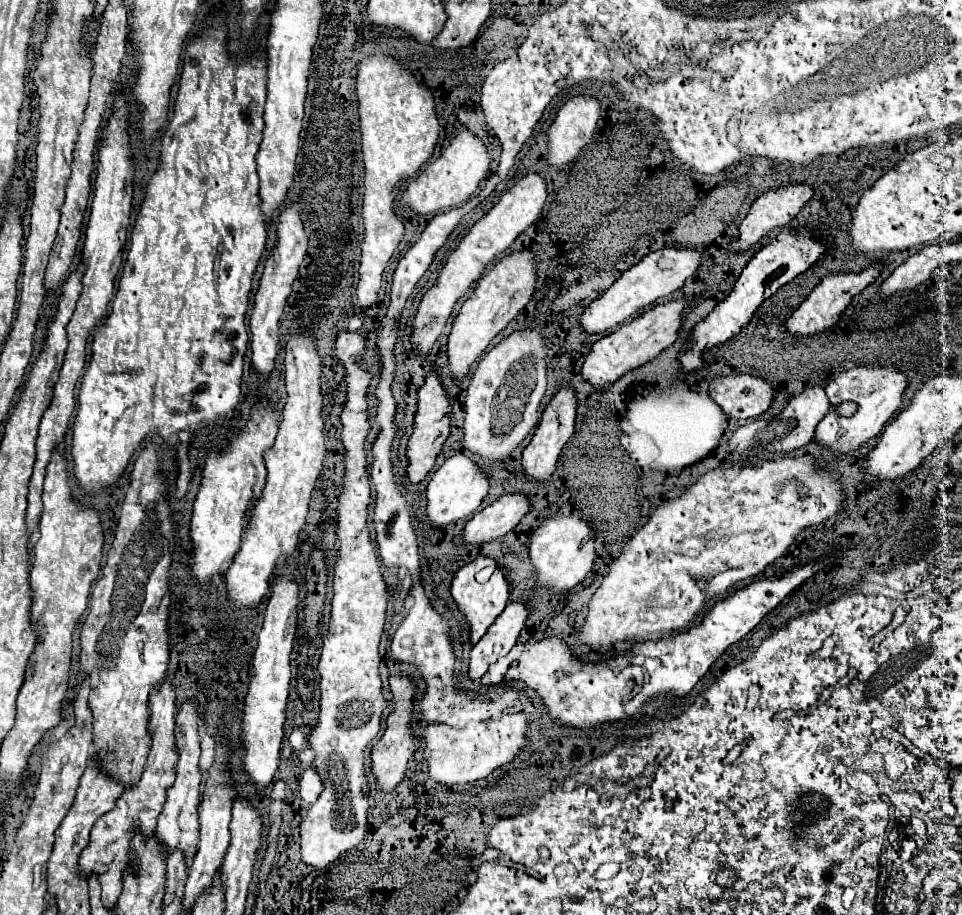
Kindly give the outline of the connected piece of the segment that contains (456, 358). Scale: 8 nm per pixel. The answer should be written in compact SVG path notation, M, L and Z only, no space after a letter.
M517 251L503 257L477 285L471 299L459 309L447 343L447 365L455 383L461 383L469 367L479 359L479 355L489 347L493 337L507 327L529 303L535 293L535 267L537 259L529 251Z

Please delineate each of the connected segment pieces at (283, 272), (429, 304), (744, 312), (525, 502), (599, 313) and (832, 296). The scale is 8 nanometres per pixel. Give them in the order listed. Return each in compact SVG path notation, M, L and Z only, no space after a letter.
M289 207L283 209L279 215L279 225L277 225L277 233L279 233L279 241L275 245L275 249L271 251L267 263L265 263L265 271L263 277L259 281L259 289L255 293L255 307L253 307L253 315L249 319L249 329L251 329L251 351L253 351L253 367L259 375L263 375L267 379L267 375L271 375L273 367L275 367L275 357L277 357L277 343L279 343L279 319L285 307L285 299L291 293L291 283L297 277L299 265L303 263L305 257L305 249L307 249L307 237L301 225L301 217L299 217L299 209L297 207Z
M537 173L525 175L521 181L517 181L511 189L507 189L501 199L493 205L489 213L485 213L471 229L469 233L459 241L459 245L447 255L447 261L437 277L437 283L427 289L423 295L415 319L413 319L413 331L411 331L411 345L417 353L429 353L433 345L437 343L439 335L443 333L443 327L447 319L453 313L455 303L475 287L475 283L483 277L487 265L491 265L499 253L505 253L511 243L517 239L521 231L525 231L529 225L533 225L543 209L543 203L547 199L545 179Z
M783 229L777 235L777 241L771 241L769 245L765 245L749 261L749 265L743 269L741 277L735 281L729 295L723 301L719 301L715 305L715 309L693 327L693 331L687 339L687 347L677 353L677 363L679 363L681 371L701 371L705 367L705 353L709 353L711 349L737 337L767 297L771 297L781 285L789 283L793 277L797 277L799 273L803 273L805 269L809 269L813 263L817 263L821 259L821 255L825 253L825 249L829 245L827 245L827 241L825 243L813 241L811 235L813 233L809 229L801 229L799 233Z
M517 493L499 497L493 505L481 509L467 521L461 539L465 545L483 545L495 539L501 539L509 533L529 511L529 499Z
M661 249L645 255L637 265L627 269L611 287L607 287L597 299L593 299L579 317L579 327L585 333L605 333L629 319L643 307L655 303L681 289L685 279L691 277L699 267L699 251L691 249Z
M875 265L875 267L869 267L865 269L863 273L843 273L843 275L829 275L825 277L813 291L811 295L799 305L797 311L793 311L793 315L783 323L785 331L795 335L795 337L801 337L801 335L817 335L821 331L827 331L831 327L835 327L839 321L841 321L841 313L845 311L845 307L851 303L851 299L863 291L871 281L875 281L875 277L879 275L881 267Z

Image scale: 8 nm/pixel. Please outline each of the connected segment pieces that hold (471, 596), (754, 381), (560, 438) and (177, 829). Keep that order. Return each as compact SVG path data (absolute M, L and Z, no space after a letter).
M477 557L475 561L471 561L471 563L467 563L465 567L459 569L457 575L453 577L453 583L451 583L451 597L453 597L459 613L465 617L465 621L469 625L469 641L471 641L471 645L475 645L481 635L485 635L487 627L505 609L507 597L509 597L509 583L505 581L505 577L503 577L499 567L491 573L489 579L485 579L485 581L477 579L479 571L483 567L487 567L487 565L497 565L497 563L493 559L489 559L489 557Z
M753 375L717 377L709 385L709 393L727 417L755 419L767 411L773 399L773 387Z
M559 389L555 393L555 397L551 399L551 403L547 405L547 409L545 409L545 413L543 413L543 417L541 417L537 429L535 429L535 435L533 435L531 443L523 449L521 465L523 465L523 473L529 481L547 483L547 481L553 479L553 473L557 469L559 453L565 447L565 443L569 441L569 437L573 435L575 409L577 409L577 401L575 401L575 393L571 389Z
M183 705L181 711L177 713L175 721L177 721L177 727L175 727L175 747L177 747L177 765L175 765L175 783L167 789L167 801L165 801L165 807L159 815L159 823L157 823L157 829L155 829L155 837L157 837L157 843L165 849L165 853L173 853L173 851L183 851L183 859L185 859L185 867L191 869L193 865L193 857L195 857L195 851L197 851L197 825L199 825L199 819L197 819L197 805L201 801L199 797L199 783L201 783L201 775L199 775L199 735L197 735L197 721L199 721L199 713L201 709L197 707L191 707L191 705Z

